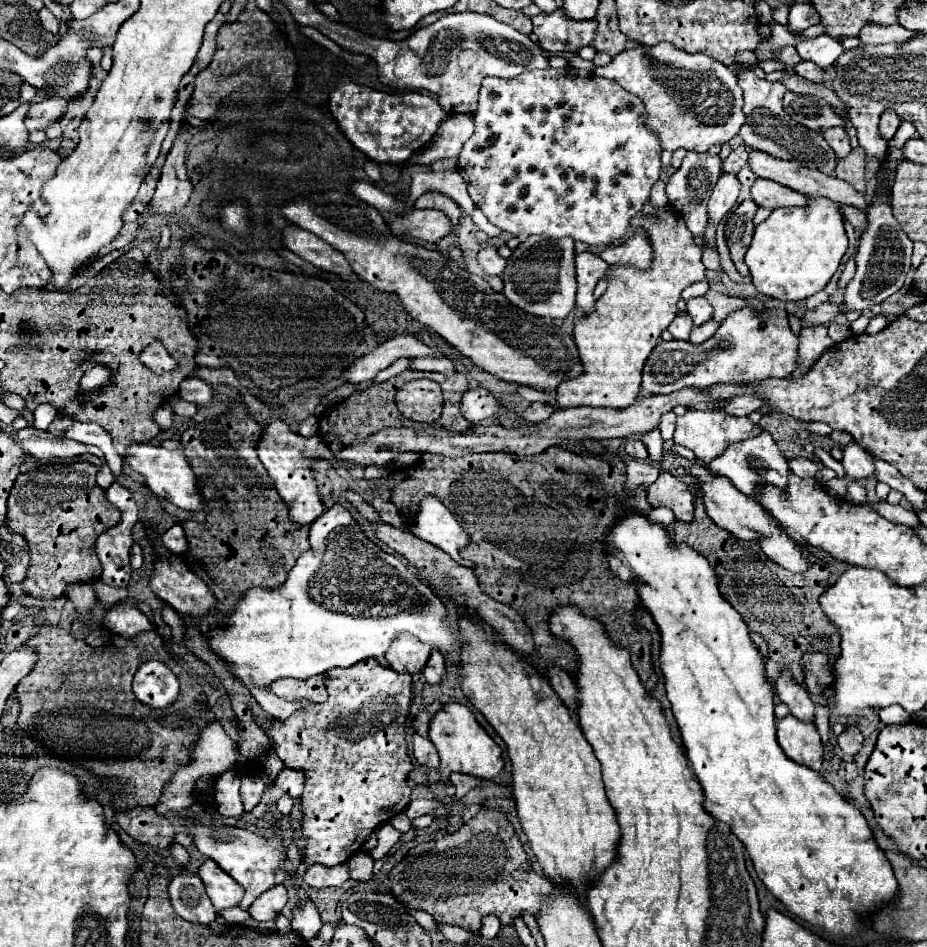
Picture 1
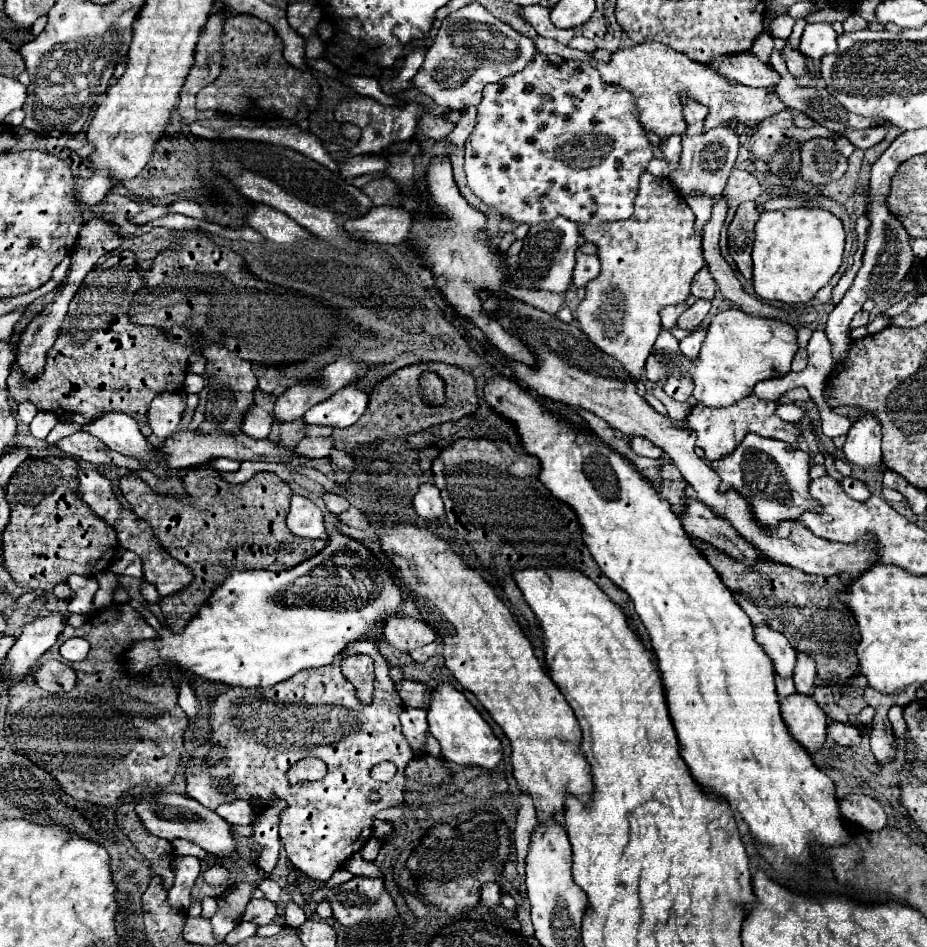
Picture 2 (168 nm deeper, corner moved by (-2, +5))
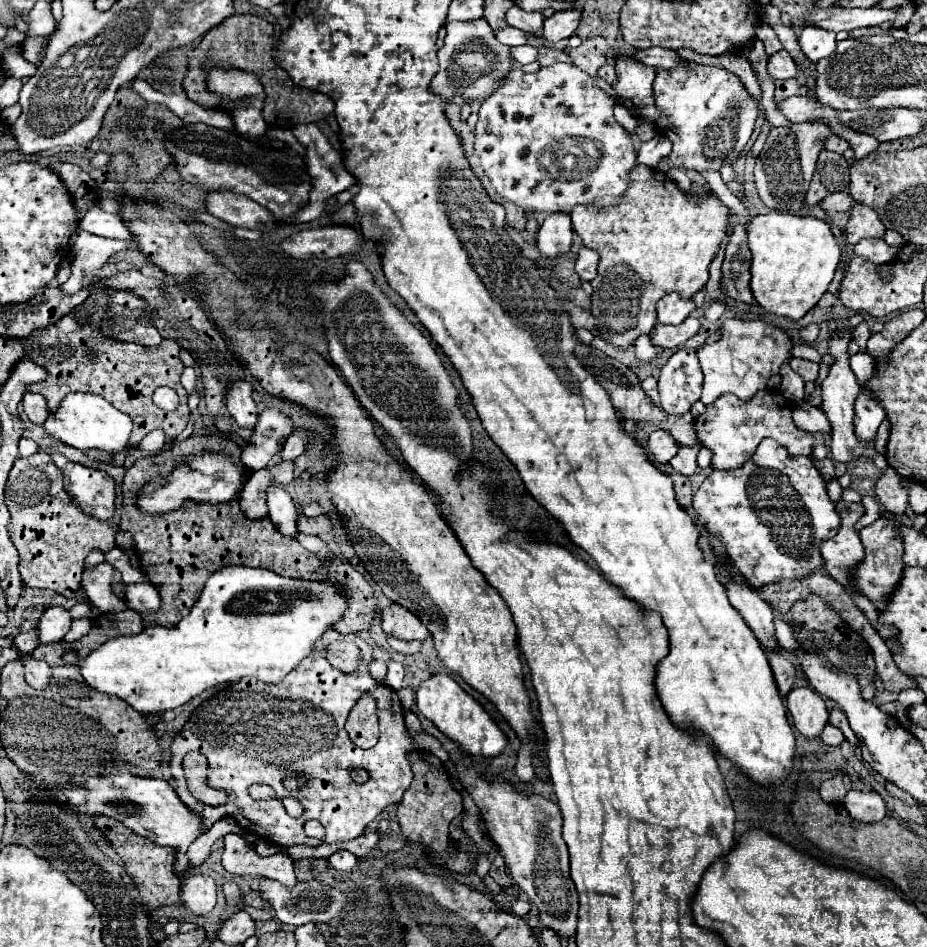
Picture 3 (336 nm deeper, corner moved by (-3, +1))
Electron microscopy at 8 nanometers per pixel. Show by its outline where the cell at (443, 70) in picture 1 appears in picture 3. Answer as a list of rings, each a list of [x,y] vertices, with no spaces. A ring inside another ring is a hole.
[[[485,18],[449,22],[445,24],[445,28],[447,36],[443,48],[439,50],[439,72],[433,78],[433,92],[439,94],[443,100],[481,100],[491,96],[511,70],[513,58],[509,54],[509,46],[497,42]]]

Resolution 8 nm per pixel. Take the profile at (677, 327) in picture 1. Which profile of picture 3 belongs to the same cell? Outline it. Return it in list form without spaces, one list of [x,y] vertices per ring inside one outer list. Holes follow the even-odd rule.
[[[671,292],[669,296],[663,296],[657,302],[657,320],[661,324],[681,324],[693,310],[695,310],[693,298],[685,300],[677,292]]]

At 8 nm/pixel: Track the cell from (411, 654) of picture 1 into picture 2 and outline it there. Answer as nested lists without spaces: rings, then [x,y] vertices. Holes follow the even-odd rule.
[[[392,616],[384,626],[384,640],[400,652],[412,652],[436,640],[434,630],[410,616]]]

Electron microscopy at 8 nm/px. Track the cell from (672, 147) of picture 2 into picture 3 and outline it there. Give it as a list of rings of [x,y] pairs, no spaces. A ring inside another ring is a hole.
[[[655,136],[649,142],[643,142],[637,150],[637,164],[645,164],[649,168],[655,168],[661,160],[665,160],[671,152],[671,144],[669,140],[665,140],[665,136]]]

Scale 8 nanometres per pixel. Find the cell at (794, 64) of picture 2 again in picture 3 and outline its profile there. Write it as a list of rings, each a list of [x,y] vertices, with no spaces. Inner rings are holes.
[[[779,50],[779,52],[769,56],[767,72],[769,72],[769,76],[773,80],[787,80],[787,78],[793,78],[797,74],[797,68],[795,68],[795,62],[789,56],[789,52],[787,50]]]

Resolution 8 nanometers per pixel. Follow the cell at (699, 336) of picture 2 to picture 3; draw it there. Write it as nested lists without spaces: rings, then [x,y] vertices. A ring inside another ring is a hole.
[[[677,350],[659,374],[661,408],[673,416],[683,416],[701,396],[703,374],[695,350]]]

